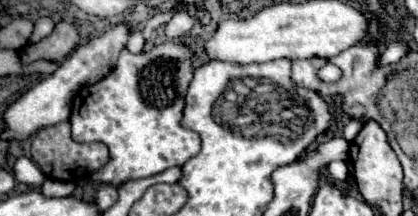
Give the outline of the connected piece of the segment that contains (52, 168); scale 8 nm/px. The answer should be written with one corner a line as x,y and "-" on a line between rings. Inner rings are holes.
66,121
46,127
32,137
32,159
38,163
44,175
88,175
104,167
110,159
110,153
104,143
74,143
70,137
70,123

